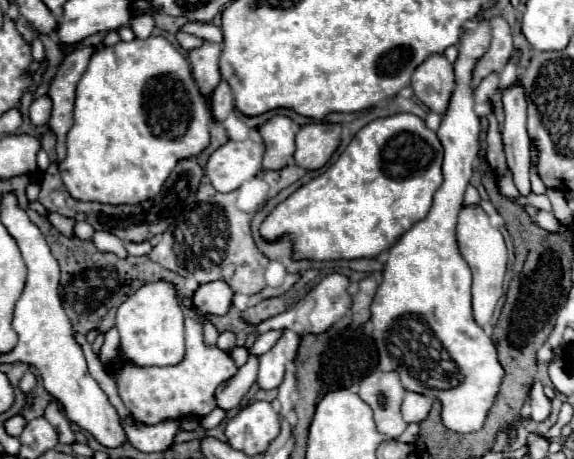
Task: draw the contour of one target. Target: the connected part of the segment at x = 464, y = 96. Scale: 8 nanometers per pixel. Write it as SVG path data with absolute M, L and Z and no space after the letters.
M480 19L474 31L466 31L460 37L458 59L454 63L454 91L452 91L448 109L442 115L440 129L436 131L444 147L444 161L442 161L444 181L440 189L434 193L432 209L426 215L426 219L418 221L410 231L406 231L406 235L402 235L402 239L398 239L398 243L388 251L388 259L382 271L382 283L370 307L372 339L378 349L378 367L382 371L396 371L406 391L440 399L442 423L456 433L472 433L484 425L486 413L492 407L500 381L504 377L504 369L498 363L498 355L496 355L496 347L492 339L482 331L482 327L476 325L472 317L472 305L470 305L472 275L456 243L456 219L460 213L464 191L472 177L474 159L480 149L478 145L480 121L478 121L478 115L474 113L474 93L470 87L470 79L474 73L474 63L478 63L478 59L486 53L488 43L490 43L488 19Z

